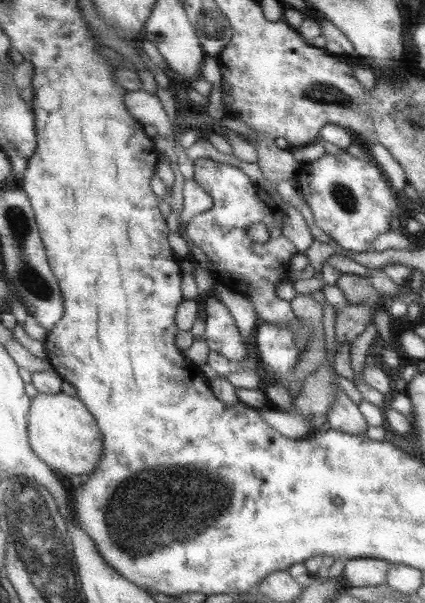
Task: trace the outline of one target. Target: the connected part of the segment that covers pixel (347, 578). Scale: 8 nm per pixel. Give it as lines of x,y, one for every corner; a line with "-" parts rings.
345,559
340,580
346,586
366,587
386,583
388,562
382,559

